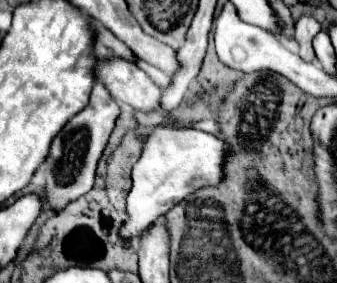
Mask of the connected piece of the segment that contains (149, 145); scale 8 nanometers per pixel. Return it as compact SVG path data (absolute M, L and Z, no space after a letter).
M156 127L142 147L142 155L132 167L132 189L126 197L128 219L120 227L120 239L132 243L140 239L162 215L166 215L184 197L204 185L216 185L222 177L224 153L228 145L212 133L196 129Z

